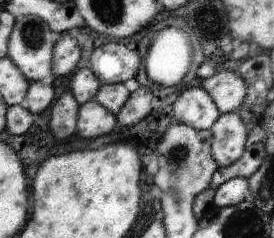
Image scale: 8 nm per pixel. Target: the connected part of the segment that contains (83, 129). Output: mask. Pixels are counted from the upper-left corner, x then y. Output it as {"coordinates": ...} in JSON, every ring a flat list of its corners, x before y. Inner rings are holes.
{"coordinates":[[97,98,85,102,79,112,79,136,97,138,101,134,113,132,119,128,119,116,115,116,107,106,99,104]]}

